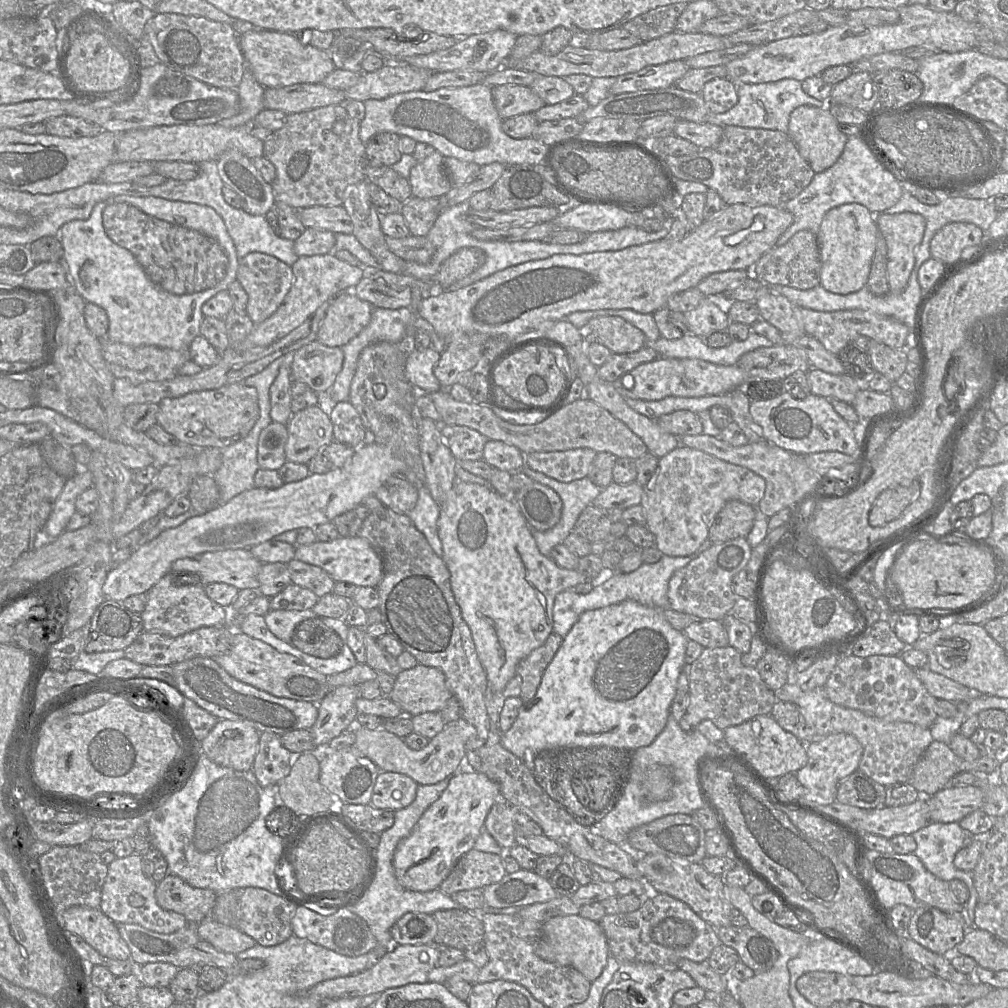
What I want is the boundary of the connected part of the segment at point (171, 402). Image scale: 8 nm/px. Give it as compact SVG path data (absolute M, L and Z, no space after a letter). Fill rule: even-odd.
M243 383L191 392L178 398L166 398L158 406L157 424L179 443L199 449L224 449L238 442L248 435L260 415L256 388Z

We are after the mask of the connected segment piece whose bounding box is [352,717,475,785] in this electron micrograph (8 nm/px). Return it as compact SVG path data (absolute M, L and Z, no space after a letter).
M461 717L447 724L440 733L429 740L428 745L423 749L413 750L402 738L383 728L369 730L355 725L352 729L356 735L356 749L375 763L380 771L405 774L418 785L436 784L460 771L466 762L466 743L475 734L475 728Z

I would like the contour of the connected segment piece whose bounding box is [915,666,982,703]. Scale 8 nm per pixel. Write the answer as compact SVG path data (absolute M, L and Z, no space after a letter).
M928 666L915 670L927 691L936 699L944 699L954 703L969 703L982 696L979 691L935 673Z

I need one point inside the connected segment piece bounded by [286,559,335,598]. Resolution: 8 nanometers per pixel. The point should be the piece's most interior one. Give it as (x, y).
(312, 577)

